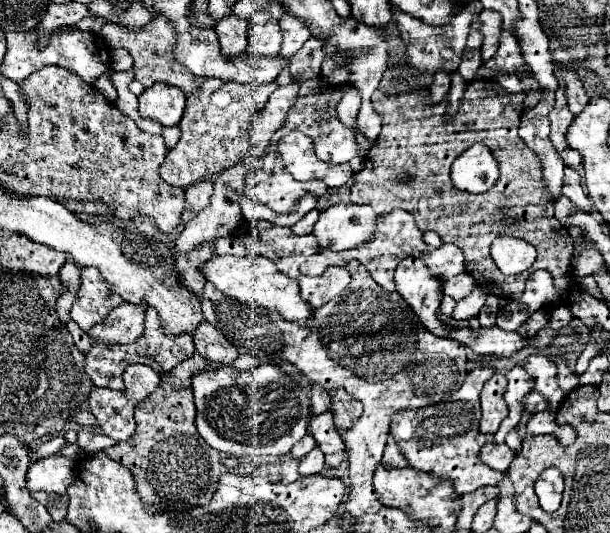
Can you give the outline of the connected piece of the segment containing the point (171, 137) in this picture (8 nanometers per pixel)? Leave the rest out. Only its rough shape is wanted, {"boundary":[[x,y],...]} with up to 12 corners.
{"boundary":[[165,127],[163,139],[169,149],[175,147],[175,143],[181,137],[179,127]]}

